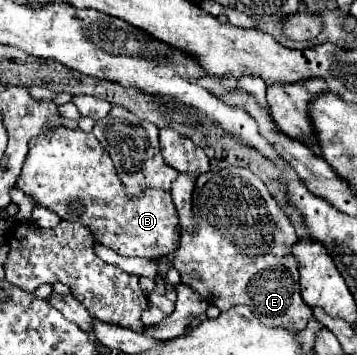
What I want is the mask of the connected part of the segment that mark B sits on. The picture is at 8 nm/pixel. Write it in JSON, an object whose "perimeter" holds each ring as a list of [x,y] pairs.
{"perimeter":[[[60,126],[46,136],[32,138],[16,188],[30,194],[36,206],[52,210],[62,220],[82,222],[98,238],[96,242],[120,256],[160,260],[180,246],[178,216],[170,192],[146,190],[142,198],[126,198],[110,156],[92,132]]]}

